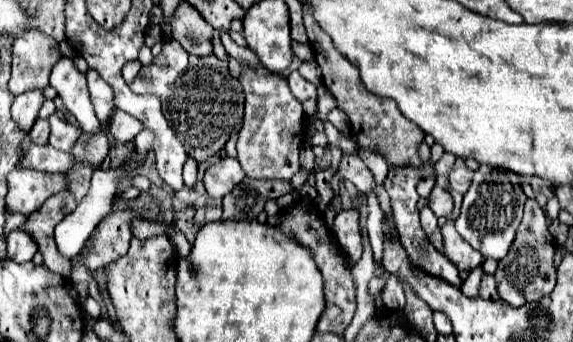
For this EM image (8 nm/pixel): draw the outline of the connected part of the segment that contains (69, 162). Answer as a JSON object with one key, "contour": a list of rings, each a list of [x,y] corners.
{"contour":[[[27,143],[21,155],[19,165],[23,169],[35,169],[41,173],[67,173],[77,159],[71,153],[53,149],[51,145],[33,145]]]}

